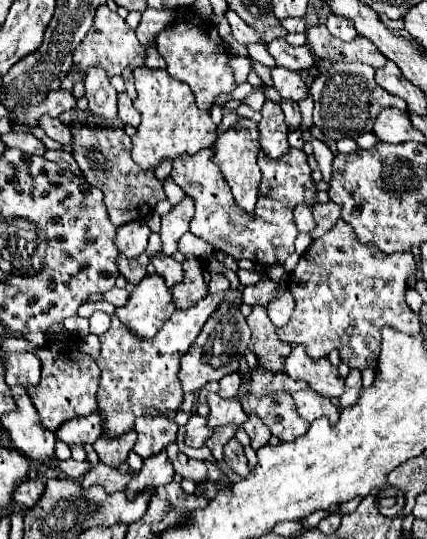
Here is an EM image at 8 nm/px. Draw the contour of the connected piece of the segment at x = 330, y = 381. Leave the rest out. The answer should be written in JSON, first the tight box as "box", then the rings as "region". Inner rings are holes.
{"box":[286,346,346,398],"region":[[[296,346],[286,358],[286,374],[294,380],[308,382],[314,392],[326,398],[340,396],[346,386],[338,368],[326,356],[314,360],[306,354],[304,346]]]}

